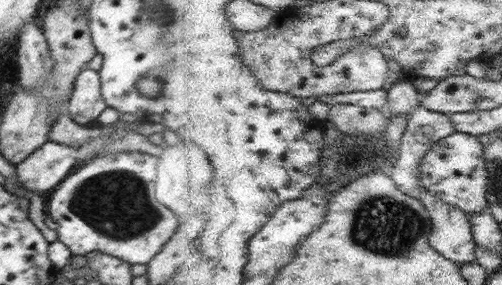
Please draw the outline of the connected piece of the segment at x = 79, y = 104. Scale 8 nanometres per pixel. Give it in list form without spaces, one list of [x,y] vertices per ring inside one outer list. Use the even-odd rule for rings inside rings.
[[[86,67],[74,82],[66,112],[76,123],[86,125],[96,121],[102,110],[106,108],[99,72]]]

